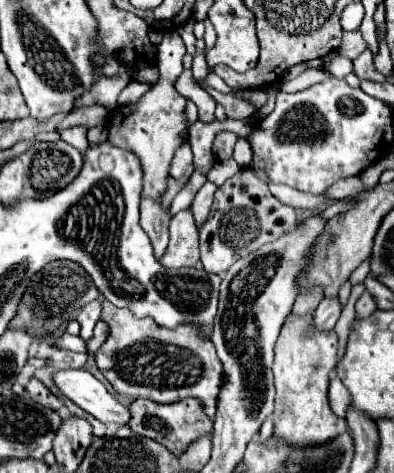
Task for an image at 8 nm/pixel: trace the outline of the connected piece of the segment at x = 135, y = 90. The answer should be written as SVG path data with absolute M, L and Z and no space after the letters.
M130 81L130 83L126 85L126 89L120 93L118 101L124 101L124 105L132 105L132 103L136 103L148 89L150 89L150 85L146 85L146 83Z

